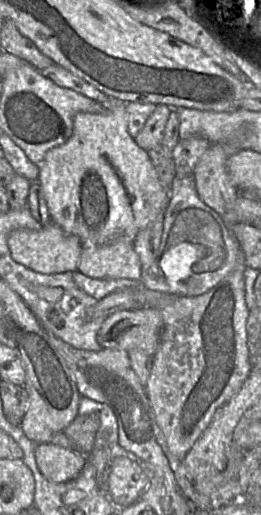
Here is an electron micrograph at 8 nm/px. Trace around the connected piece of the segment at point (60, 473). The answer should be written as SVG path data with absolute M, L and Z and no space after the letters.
M42 443L36 444L34 454L39 471L56 484L77 478L86 465L86 457L76 449Z

